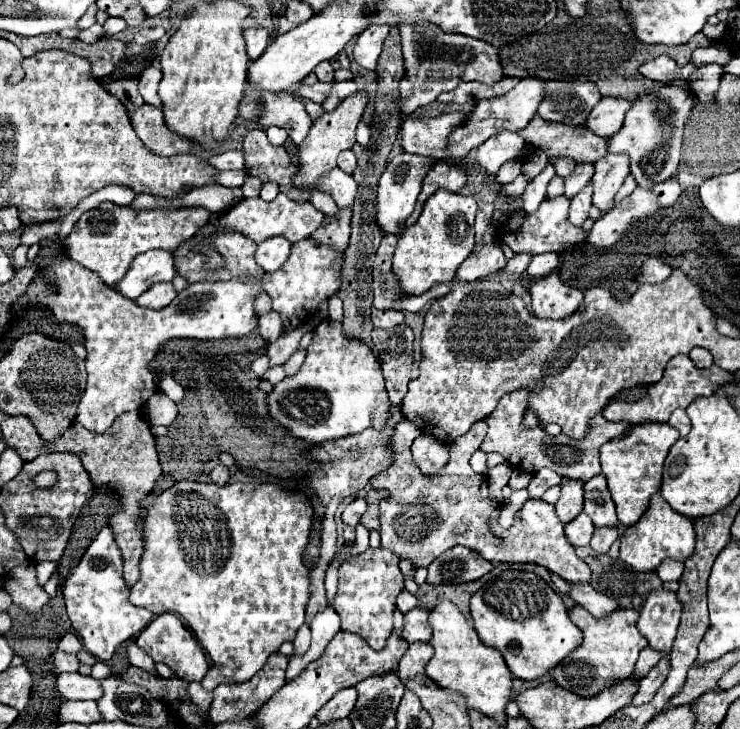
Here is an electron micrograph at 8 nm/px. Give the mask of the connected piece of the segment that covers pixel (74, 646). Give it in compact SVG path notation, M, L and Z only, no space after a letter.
M67 633L63 639L59 639L55 643L55 649L67 651L67 653L79 653L83 649L83 645L81 645L81 639L75 633Z

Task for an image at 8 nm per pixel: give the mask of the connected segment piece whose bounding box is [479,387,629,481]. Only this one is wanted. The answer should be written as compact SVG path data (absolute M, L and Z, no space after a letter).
M519 387L517 391L505 395L499 401L497 409L487 417L489 431L479 449L483 453L491 453L491 451L501 453L505 457L505 461L513 467L515 465L581 465L581 481L589 481L591 477L601 473L599 457L597 457L599 447L629 429L629 425L625 425L625 423L609 423L603 419L601 413L595 413L593 419L589 419L589 431L583 439L571 439L565 433L549 435L543 427L525 427L523 425L527 407L529 407L529 389Z

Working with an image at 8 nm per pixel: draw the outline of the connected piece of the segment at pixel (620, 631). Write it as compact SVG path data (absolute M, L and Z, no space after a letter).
M575 605L569 617L583 631L583 641L571 655L567 655L555 669L551 669L551 677L555 679L557 685L561 685L571 693L577 693L579 697L593 697L601 693L601 689L611 681L617 681L633 673L637 655L641 647L647 643L645 637L635 627L637 611L615 609L613 613L597 619L587 609Z

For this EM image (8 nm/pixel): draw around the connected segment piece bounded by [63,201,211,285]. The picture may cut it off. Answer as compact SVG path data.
M99 203L85 211L75 223L71 235L63 241L67 255L81 267L95 271L103 283L115 285L129 269L131 261L151 249L173 251L177 245L189 241L203 225L211 221L211 211L205 207L167 207L167 209L135 209L131 205L119 207L115 203Z

